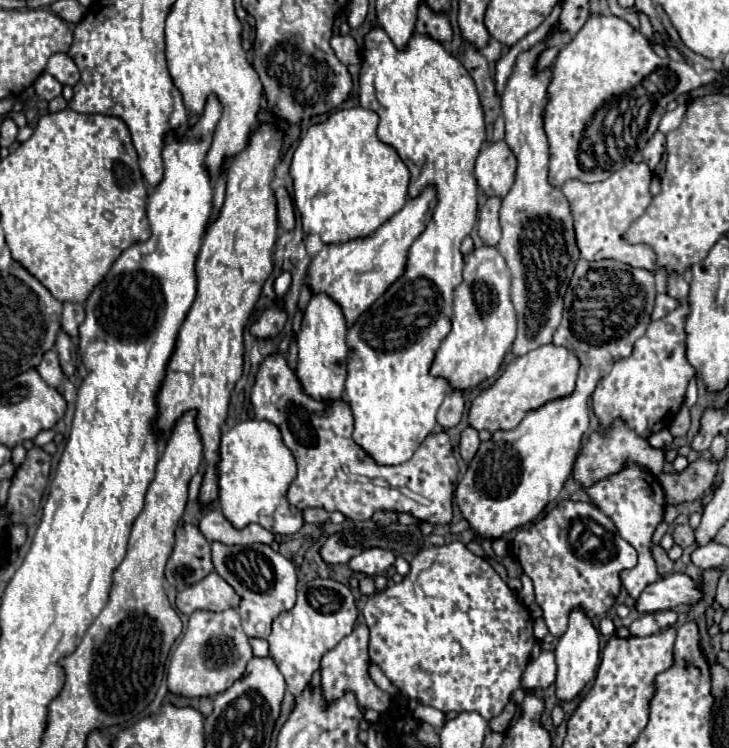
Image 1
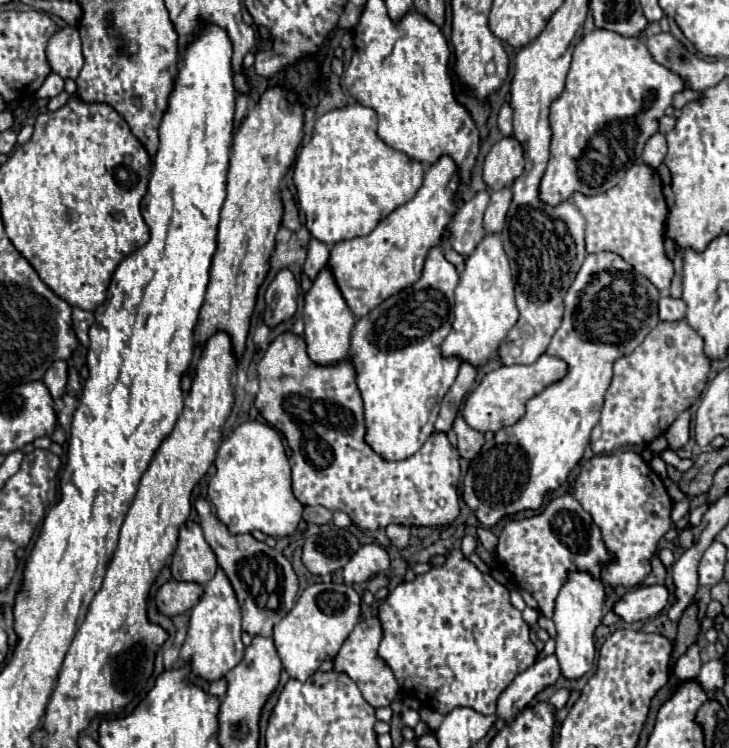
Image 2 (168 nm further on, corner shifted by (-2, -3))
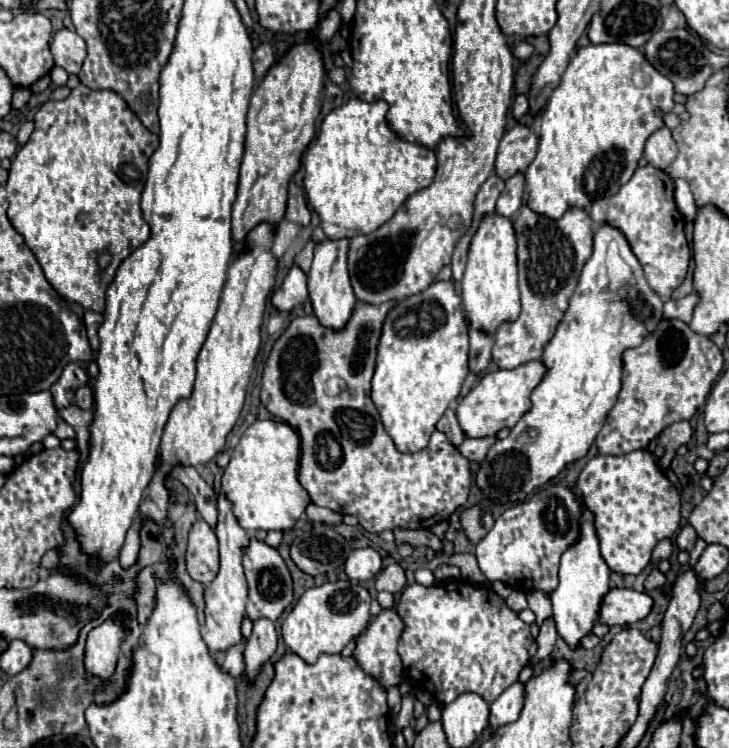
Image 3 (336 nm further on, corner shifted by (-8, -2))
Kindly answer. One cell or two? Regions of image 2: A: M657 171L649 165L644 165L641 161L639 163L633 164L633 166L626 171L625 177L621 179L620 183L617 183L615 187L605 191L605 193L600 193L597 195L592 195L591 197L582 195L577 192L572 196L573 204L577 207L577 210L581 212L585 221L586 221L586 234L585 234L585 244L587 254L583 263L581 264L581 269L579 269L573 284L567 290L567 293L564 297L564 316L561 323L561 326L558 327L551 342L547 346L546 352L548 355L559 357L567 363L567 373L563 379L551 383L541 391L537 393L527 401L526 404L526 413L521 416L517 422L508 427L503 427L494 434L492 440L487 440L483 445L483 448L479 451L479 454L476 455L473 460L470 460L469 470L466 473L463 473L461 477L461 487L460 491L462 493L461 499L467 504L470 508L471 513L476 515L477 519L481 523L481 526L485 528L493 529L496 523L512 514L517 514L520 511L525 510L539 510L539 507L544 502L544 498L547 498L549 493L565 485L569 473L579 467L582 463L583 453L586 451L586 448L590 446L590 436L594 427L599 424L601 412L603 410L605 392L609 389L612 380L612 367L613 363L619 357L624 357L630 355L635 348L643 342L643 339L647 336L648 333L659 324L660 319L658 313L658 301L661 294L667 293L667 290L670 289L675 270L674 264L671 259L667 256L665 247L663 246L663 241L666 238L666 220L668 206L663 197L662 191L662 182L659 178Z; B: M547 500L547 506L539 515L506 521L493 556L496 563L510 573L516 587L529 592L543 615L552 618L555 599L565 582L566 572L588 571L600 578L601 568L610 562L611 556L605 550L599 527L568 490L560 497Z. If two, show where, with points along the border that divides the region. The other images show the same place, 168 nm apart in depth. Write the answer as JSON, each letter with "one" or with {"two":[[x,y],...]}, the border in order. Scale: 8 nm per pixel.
{"A":{"two":[[588,254],[600,250],[616,252],[661,293]]},"B":"one"}

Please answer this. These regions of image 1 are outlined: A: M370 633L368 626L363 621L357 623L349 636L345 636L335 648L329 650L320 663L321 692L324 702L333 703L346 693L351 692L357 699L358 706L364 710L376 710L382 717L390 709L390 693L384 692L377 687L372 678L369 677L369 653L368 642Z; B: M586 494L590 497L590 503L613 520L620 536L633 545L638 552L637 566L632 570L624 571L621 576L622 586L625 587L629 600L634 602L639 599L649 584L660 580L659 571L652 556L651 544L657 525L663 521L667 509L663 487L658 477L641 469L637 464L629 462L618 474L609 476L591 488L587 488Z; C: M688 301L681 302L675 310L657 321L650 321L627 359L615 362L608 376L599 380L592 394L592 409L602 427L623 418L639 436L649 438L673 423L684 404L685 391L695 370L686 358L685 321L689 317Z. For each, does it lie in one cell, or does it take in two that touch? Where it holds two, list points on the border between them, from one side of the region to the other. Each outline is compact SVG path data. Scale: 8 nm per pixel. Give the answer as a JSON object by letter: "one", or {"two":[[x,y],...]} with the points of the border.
{"A":"one","B":"one","C":"one"}

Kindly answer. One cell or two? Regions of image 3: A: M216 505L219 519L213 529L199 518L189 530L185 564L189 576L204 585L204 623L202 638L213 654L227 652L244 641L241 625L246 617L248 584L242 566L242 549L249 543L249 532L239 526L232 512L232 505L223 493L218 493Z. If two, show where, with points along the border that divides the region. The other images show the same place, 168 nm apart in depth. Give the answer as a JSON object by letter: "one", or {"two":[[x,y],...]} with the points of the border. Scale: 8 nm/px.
{"A":{"two":[[214,529],[219,554],[219,567],[215,577],[204,585]]}}

